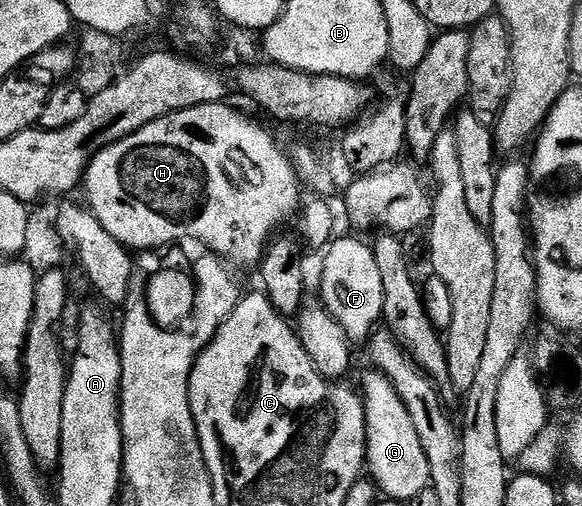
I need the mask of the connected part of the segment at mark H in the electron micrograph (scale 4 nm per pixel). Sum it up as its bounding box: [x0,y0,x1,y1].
[83,103,303,265]

